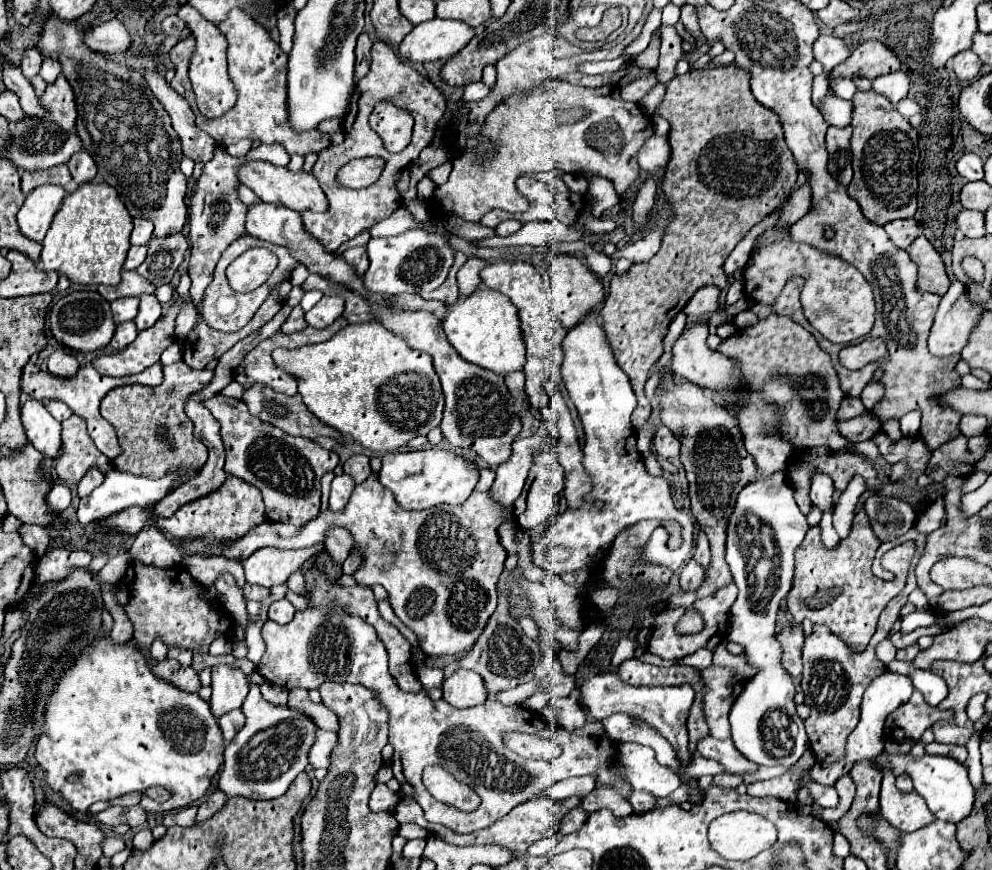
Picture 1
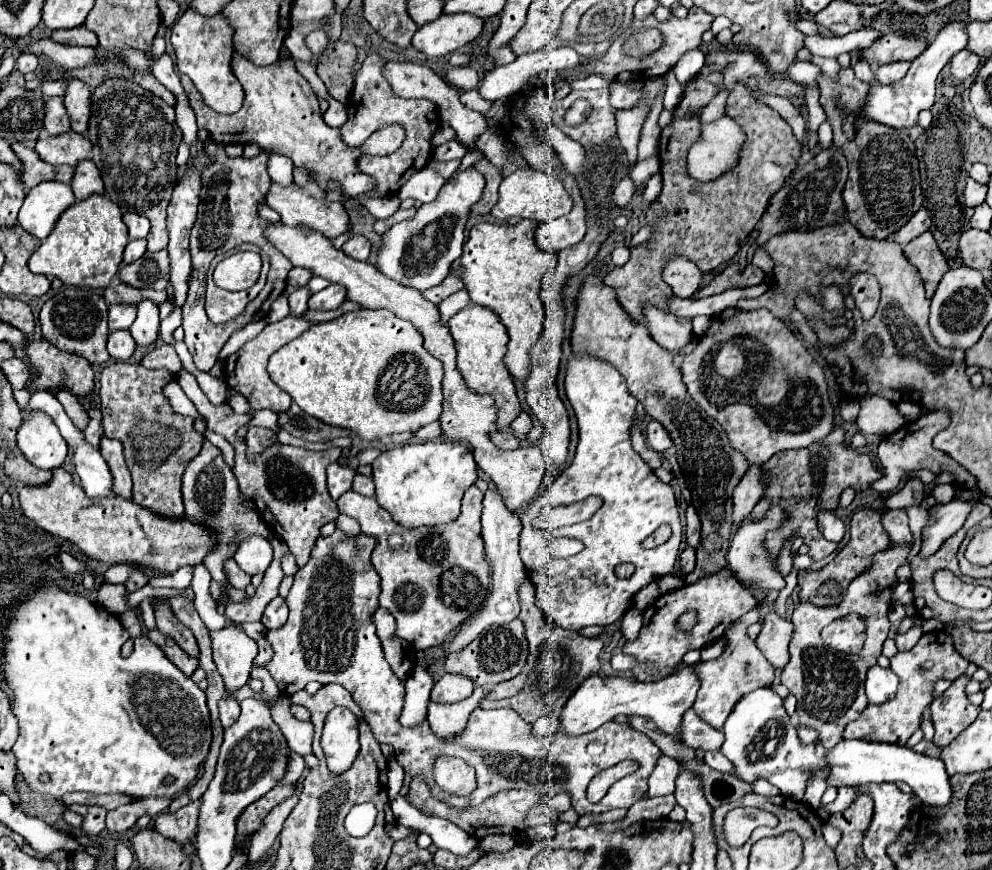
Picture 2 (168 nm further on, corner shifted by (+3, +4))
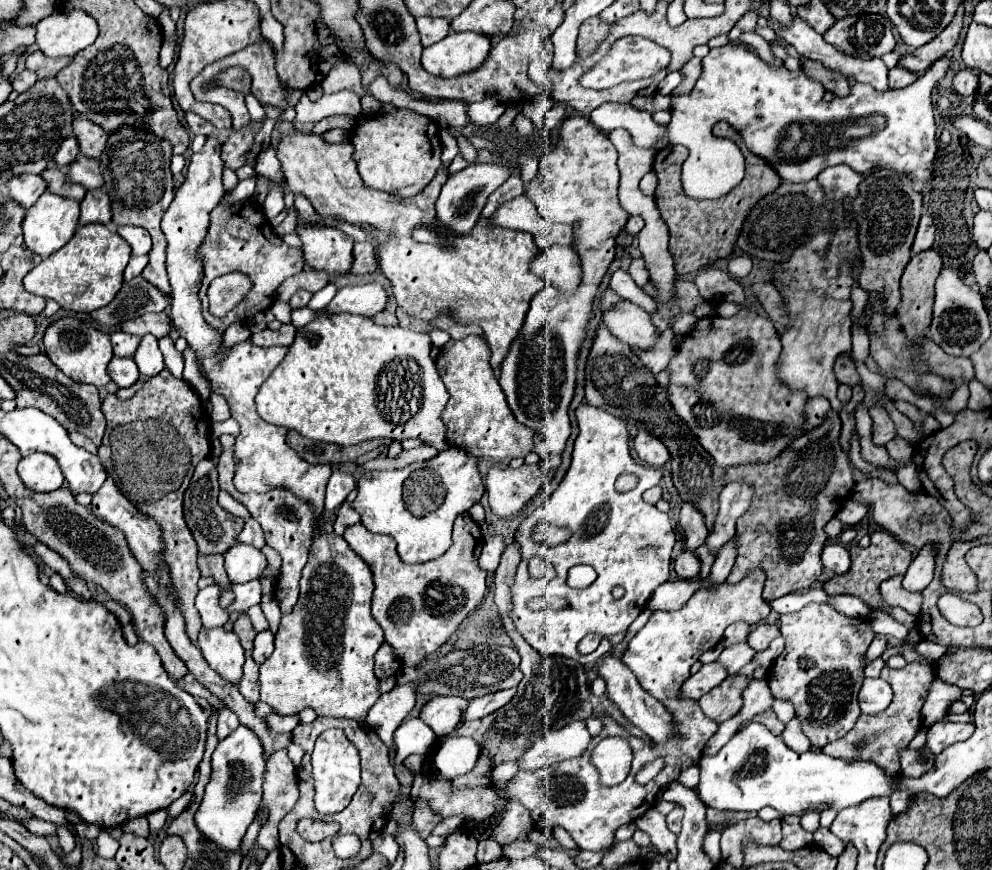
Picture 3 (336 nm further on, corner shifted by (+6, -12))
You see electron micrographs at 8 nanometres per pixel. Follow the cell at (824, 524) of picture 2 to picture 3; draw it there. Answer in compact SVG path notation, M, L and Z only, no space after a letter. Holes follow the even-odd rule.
M826 544L822 550L822 564L834 574L846 574L850 570L850 554L842 544Z

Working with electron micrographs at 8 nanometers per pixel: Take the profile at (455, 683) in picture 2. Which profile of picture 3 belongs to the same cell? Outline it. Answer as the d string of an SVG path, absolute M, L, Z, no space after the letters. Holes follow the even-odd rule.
M434 696L422 710L420 720L428 724L436 736L450 734L464 716L466 700L456 696Z

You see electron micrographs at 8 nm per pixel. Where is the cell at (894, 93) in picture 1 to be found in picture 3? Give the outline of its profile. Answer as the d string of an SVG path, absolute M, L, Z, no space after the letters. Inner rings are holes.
M896 66L896 68L890 70L888 78L890 78L890 88L904 88L904 86L916 82L916 80L918 80L918 74L916 74L916 72L910 72L910 70L906 70L906 68Z

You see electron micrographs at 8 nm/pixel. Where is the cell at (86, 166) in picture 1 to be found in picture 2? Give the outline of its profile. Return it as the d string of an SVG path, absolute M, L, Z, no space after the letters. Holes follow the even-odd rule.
M81 160L75 166L75 176L71 180L71 188L77 200L83 200L91 194L101 194L103 192L103 182L101 182L101 174L95 168L95 164L91 160Z

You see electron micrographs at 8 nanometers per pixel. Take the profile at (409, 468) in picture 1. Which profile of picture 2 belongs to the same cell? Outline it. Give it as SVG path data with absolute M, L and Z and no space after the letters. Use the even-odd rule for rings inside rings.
M459 442L403 444L381 452L373 462L375 498L405 528L435 526L455 520L465 490L477 480L473 452Z

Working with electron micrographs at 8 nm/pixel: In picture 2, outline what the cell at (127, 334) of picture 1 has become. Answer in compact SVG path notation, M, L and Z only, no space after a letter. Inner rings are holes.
M115 330L115 332L111 332L111 336L107 340L107 350L109 350L111 358L127 360L127 358L131 358L131 354L135 350L135 340L127 330Z

